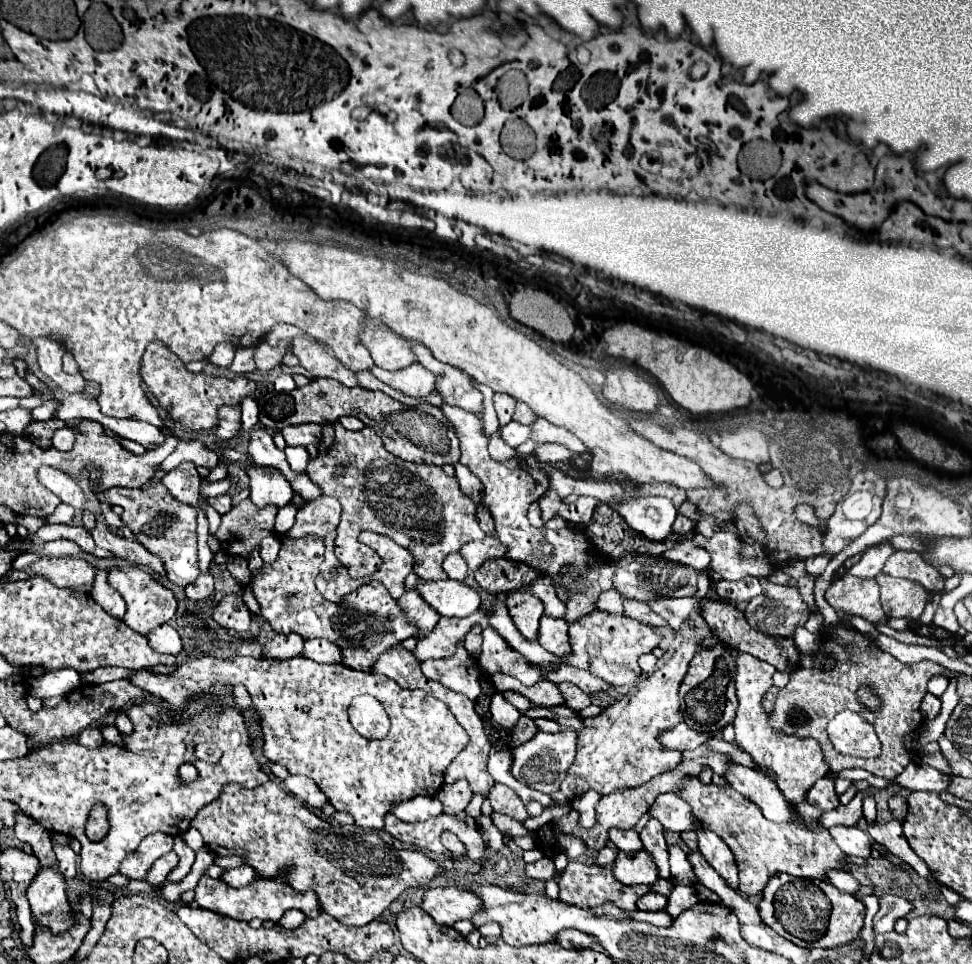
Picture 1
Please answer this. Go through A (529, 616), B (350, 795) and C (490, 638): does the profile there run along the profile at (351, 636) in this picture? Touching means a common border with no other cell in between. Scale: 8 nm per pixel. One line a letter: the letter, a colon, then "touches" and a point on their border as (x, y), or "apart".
A: apart
B: touches (355, 669)
C: apart

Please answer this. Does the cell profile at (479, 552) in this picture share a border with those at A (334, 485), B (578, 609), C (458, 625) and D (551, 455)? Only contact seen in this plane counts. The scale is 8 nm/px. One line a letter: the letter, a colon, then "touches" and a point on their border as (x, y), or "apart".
A: touches (471, 541)
B: apart
C: apart
D: apart

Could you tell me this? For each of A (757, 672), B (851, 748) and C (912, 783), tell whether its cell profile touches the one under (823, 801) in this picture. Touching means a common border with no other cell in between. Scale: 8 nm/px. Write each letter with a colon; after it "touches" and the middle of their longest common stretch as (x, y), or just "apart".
A: touches (807, 800)
B: apart
C: apart

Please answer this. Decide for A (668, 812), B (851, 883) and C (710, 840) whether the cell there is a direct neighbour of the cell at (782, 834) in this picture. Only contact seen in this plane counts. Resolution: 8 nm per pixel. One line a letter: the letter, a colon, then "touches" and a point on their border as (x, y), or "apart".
A: touches (693, 815)
B: touches (837, 868)
C: touches (728, 847)

